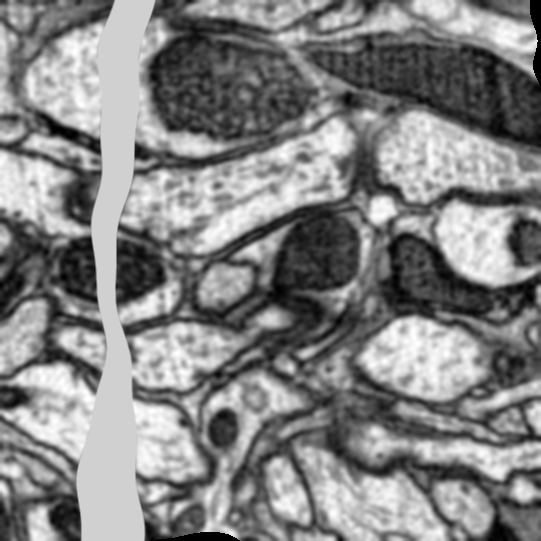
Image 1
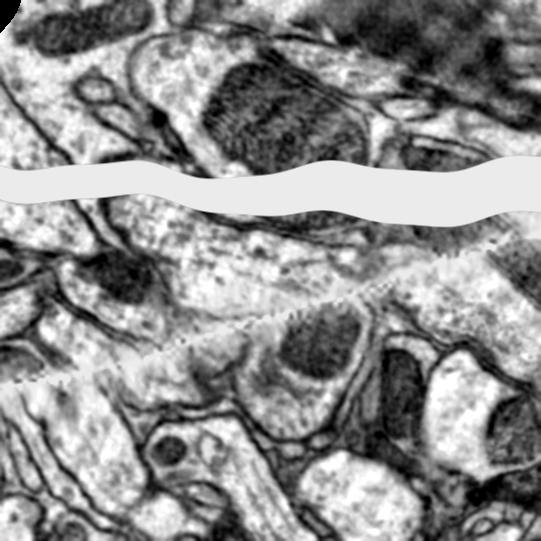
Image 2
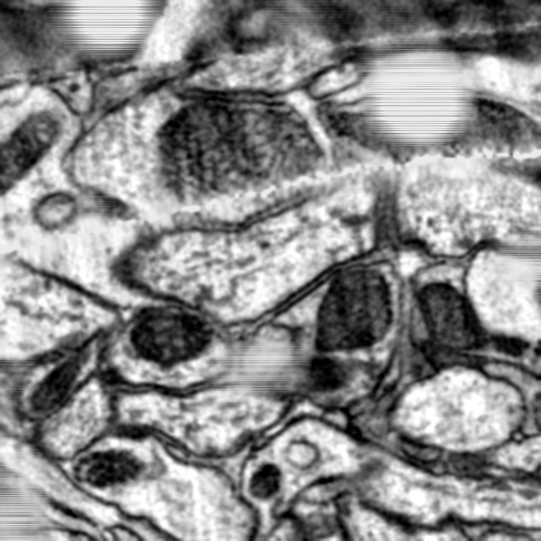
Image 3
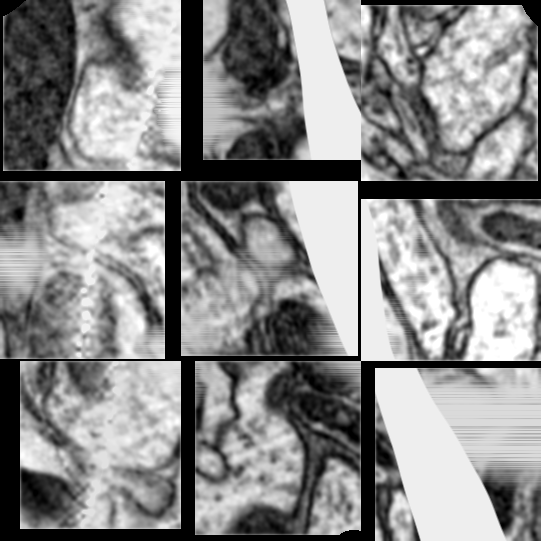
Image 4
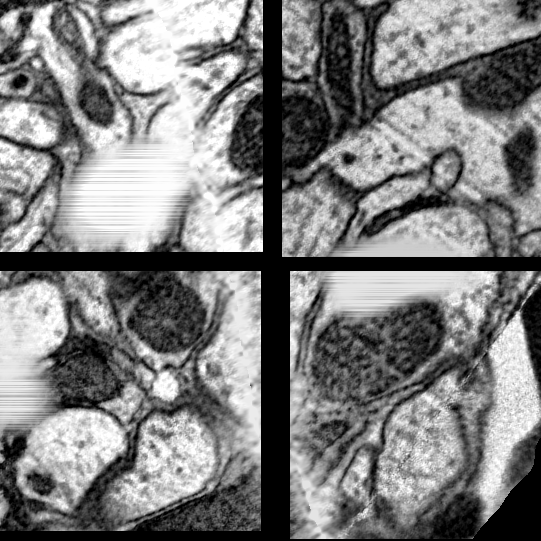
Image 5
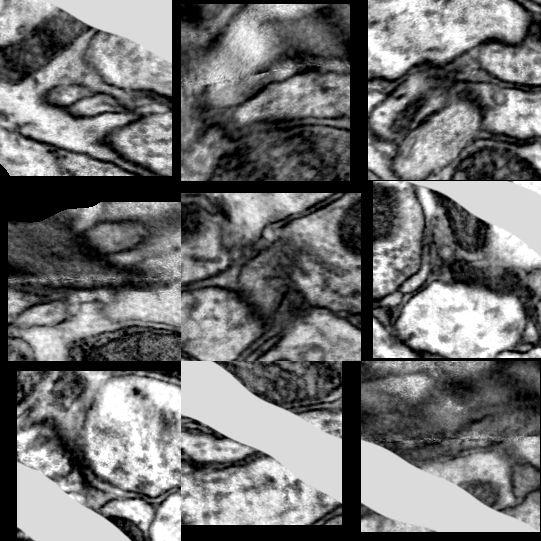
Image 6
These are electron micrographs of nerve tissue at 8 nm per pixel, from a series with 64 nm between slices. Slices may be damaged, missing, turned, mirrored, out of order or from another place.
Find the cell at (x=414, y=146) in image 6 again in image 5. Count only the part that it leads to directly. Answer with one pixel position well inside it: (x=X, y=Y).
(x=290, y=29)

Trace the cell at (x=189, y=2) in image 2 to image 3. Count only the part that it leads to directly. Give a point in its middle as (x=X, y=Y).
(x=78, y=90)

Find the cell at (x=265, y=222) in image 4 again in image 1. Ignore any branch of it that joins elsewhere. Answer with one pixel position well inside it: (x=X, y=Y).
(x=224, y=286)

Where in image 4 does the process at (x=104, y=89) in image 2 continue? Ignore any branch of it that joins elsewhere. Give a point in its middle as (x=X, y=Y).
(x=208, y=459)

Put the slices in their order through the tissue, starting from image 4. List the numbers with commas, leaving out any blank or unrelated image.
4, 5, 1, 3, 2, 6

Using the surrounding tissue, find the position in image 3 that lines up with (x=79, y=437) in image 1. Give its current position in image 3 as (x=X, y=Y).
(x=169, y=505)

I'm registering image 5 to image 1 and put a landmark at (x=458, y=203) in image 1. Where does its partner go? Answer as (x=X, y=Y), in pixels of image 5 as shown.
(x=118, y=448)

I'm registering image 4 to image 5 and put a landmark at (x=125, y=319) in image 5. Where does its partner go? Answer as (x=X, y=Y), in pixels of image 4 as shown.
(x=275, y=127)

